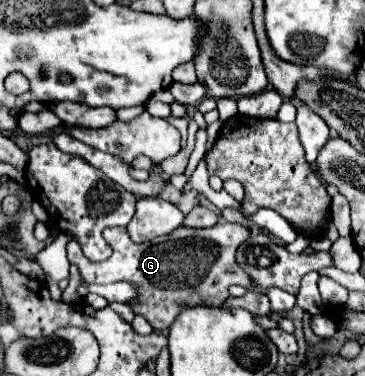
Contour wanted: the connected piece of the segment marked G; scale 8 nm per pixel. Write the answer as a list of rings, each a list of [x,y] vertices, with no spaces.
[[[220,221],[208,229],[190,229],[182,225],[168,235],[160,235],[138,245],[130,239],[126,227],[110,227],[104,229],[104,239],[114,253],[106,261],[90,261],[82,255],[76,239],[68,243],[68,261],[80,269],[82,281],[86,283],[114,283],[120,279],[132,281],[140,291],[140,297],[130,301],[134,313],[144,315],[152,323],[154,331],[162,331],[168,329],[184,307],[224,303],[230,285],[254,289],[248,273],[236,263],[236,251],[250,235],[252,231],[240,223]]]

